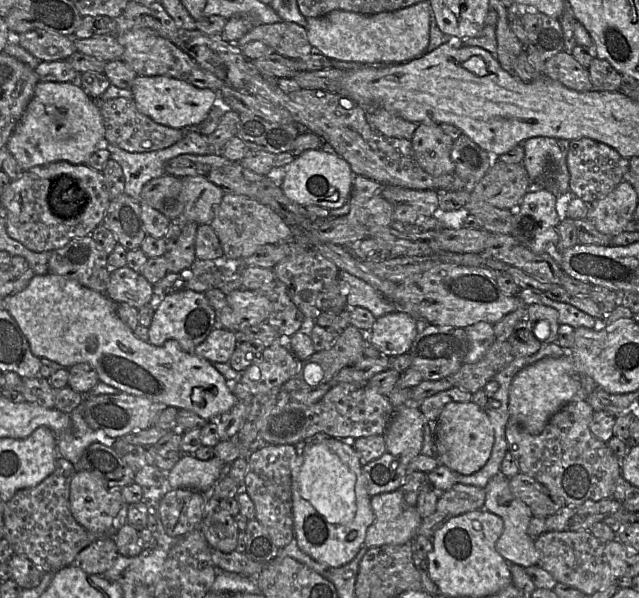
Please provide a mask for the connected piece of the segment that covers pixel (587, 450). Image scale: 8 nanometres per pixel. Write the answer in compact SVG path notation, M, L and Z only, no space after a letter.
M578 398L570 401L556 412L539 435L528 433L512 417L509 418L506 426L505 436L508 452L515 459L520 473L530 476L546 486L564 500L565 506L613 498L616 480L621 475L620 459L613 454L606 443L591 433L590 423L593 413L594 411L586 399Z

